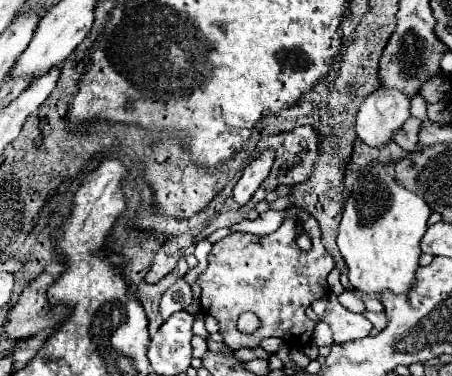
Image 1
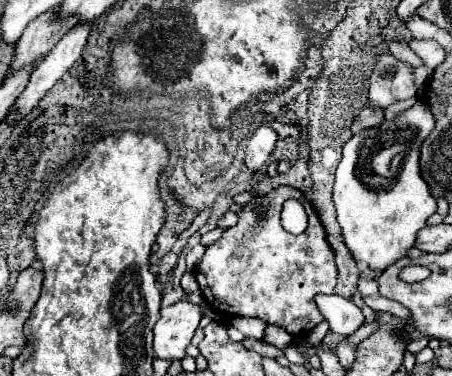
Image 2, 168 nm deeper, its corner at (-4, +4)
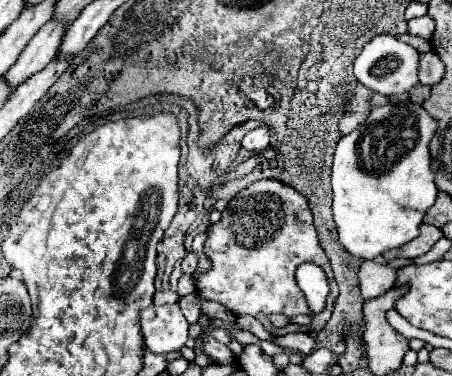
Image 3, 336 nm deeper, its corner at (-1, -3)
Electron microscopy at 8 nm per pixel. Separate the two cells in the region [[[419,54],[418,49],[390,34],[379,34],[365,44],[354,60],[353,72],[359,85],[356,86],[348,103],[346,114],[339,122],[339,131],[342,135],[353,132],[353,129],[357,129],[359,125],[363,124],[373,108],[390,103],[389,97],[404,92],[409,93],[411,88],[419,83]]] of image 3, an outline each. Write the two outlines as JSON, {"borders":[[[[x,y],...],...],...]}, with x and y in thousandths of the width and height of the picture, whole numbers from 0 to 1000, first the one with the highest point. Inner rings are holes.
{"borders":[[[[838,90],[799,130],[783,160],[781,191],[794,223],[808,226],[816,242],[834,245],[845,255],[865,258],[874,250],[905,247],[909,234],[927,221],[927,144],[925,130],[889,112],[883,98]]],[[[803,223],[790,226],[770,274],[765,303],[750,324],[750,348],[757,359],[781,351],[781,343],[790,343],[794,332],[803,330],[825,287],[852,282],[863,274],[861,266],[856,255],[816,242]]]]}

